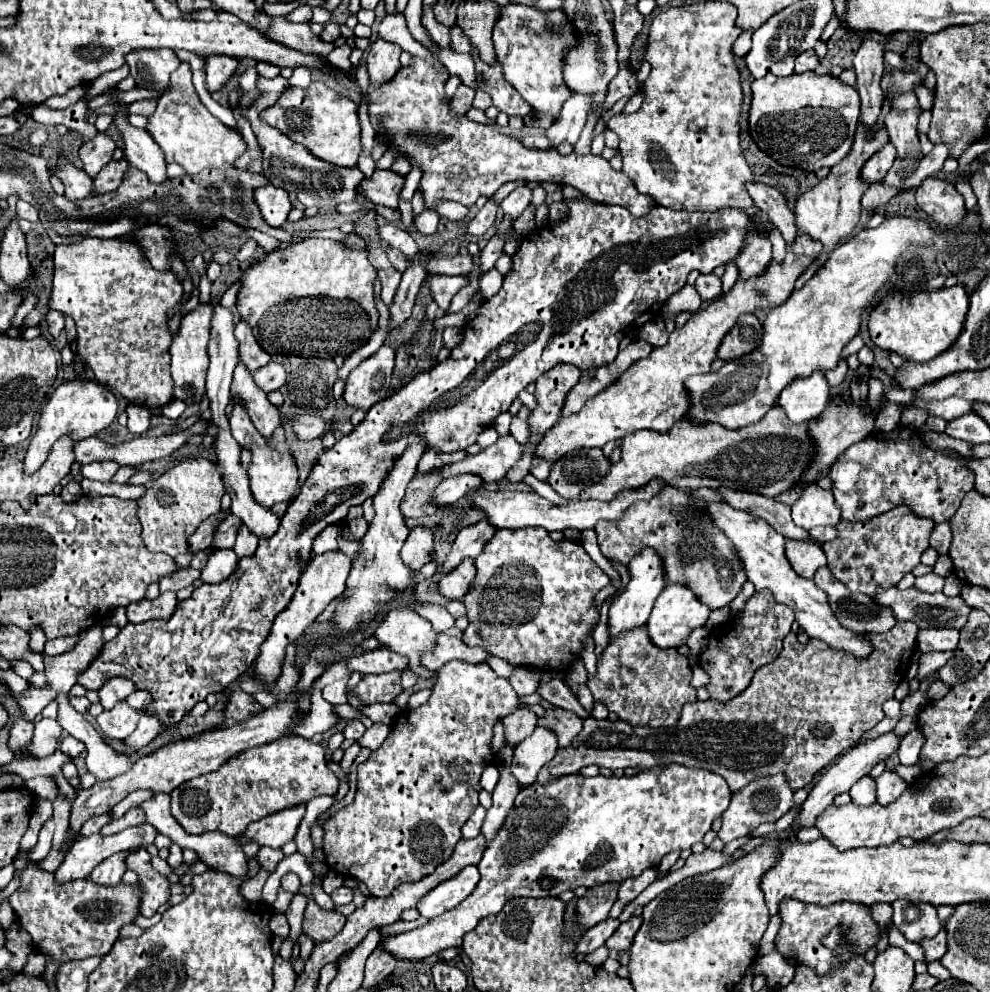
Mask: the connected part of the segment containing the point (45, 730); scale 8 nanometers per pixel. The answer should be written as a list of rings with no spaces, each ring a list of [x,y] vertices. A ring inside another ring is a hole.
[[[42,719],[36,723],[34,729],[34,737],[32,737],[32,747],[28,747],[26,751],[34,757],[46,757],[52,755],[58,747],[58,739],[62,735],[62,727],[58,725],[56,719]]]

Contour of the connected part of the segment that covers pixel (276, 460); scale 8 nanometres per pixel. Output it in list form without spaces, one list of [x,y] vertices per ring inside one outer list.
[[[234,403],[234,411],[230,415],[230,431],[232,431],[232,437],[240,443],[240,447],[248,447],[252,451],[252,465],[248,469],[248,475],[250,475],[250,491],[252,491],[254,499],[266,509],[270,509],[276,503],[294,499],[296,493],[298,493],[298,469],[296,469],[296,463],[294,463],[294,457],[290,453],[276,451],[256,431],[256,427],[248,419],[248,411],[242,403]]]

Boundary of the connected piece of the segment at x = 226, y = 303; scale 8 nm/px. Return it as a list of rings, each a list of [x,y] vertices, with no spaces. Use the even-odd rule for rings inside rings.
[[[239,280],[233,283],[222,296],[220,304],[226,308],[232,307],[237,302],[237,296],[240,288],[241,282]]]

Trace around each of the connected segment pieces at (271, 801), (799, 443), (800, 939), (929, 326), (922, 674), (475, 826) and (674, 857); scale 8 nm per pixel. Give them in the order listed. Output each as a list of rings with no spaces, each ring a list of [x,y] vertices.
[[[290,735],[288,739],[278,739],[276,743],[246,749],[246,751],[230,757],[218,771],[184,781],[180,787],[176,787],[170,793],[170,797],[172,797],[170,807],[172,807],[174,819],[188,833],[200,835],[206,831],[222,831],[230,837],[236,837],[236,835],[242,835],[246,831],[246,827],[256,819],[262,819],[262,817],[282,811],[286,807],[294,807],[298,803],[306,803],[318,795],[336,795],[336,791],[338,791],[338,779],[326,767],[324,747],[320,743],[304,739],[300,735]]]
[[[778,405],[772,407],[758,423],[742,429],[726,429],[720,423],[694,423],[690,419],[682,419],[672,427],[668,433],[660,431],[638,431],[636,435],[626,435],[622,443],[622,459],[610,467],[608,475],[596,483],[596,487],[588,487],[584,491],[582,499],[612,499],[616,491],[622,491],[624,487],[642,487],[654,477],[664,479],[666,483],[672,483],[672,487],[682,489],[682,491],[696,491],[700,487],[732,487],[738,491],[750,491],[750,493],[760,493],[766,497],[774,497],[786,489],[792,489],[804,471],[810,467],[812,459],[816,453],[816,445],[808,433],[808,423],[792,423],[784,409]]]
[[[784,899],[780,903],[778,915],[782,917],[780,931],[776,935],[776,951],[780,955],[792,955],[800,965],[806,965],[814,969],[818,975],[828,975],[830,971],[836,971],[842,961],[836,957],[836,953],[828,947],[824,947],[822,939],[834,929],[834,927],[844,927],[844,939],[852,955],[864,955],[868,949],[872,949],[880,937],[880,925],[872,919],[870,907],[864,905],[852,905],[852,903],[836,903],[832,907],[816,907],[812,903],[800,903],[794,899]]]
[[[960,285],[950,289],[942,287],[938,291],[920,291],[914,293],[912,299],[890,293],[882,301],[882,305],[878,305],[870,313],[870,321],[868,321],[870,337],[878,347],[898,353],[906,361],[928,363],[930,359],[942,355],[956,343],[964,327],[968,307],[970,307],[968,293]]]
[[[932,651],[932,653],[924,653],[922,657],[920,657],[920,661],[918,661],[918,675],[916,675],[916,679],[920,681],[920,683],[924,683],[934,671],[938,671],[938,667],[942,667],[950,657],[952,657],[954,653],[936,653],[936,651]]]
[[[478,805],[476,811],[472,813],[472,817],[462,827],[462,839],[472,839],[472,837],[478,837],[480,835],[480,827],[482,827],[484,815],[486,815],[486,809]]]
[[[678,851],[668,853],[668,855],[660,861],[660,865],[658,865],[658,877],[664,877],[664,875],[672,869],[672,865],[674,865],[678,859],[680,859],[680,853],[678,853]]]

